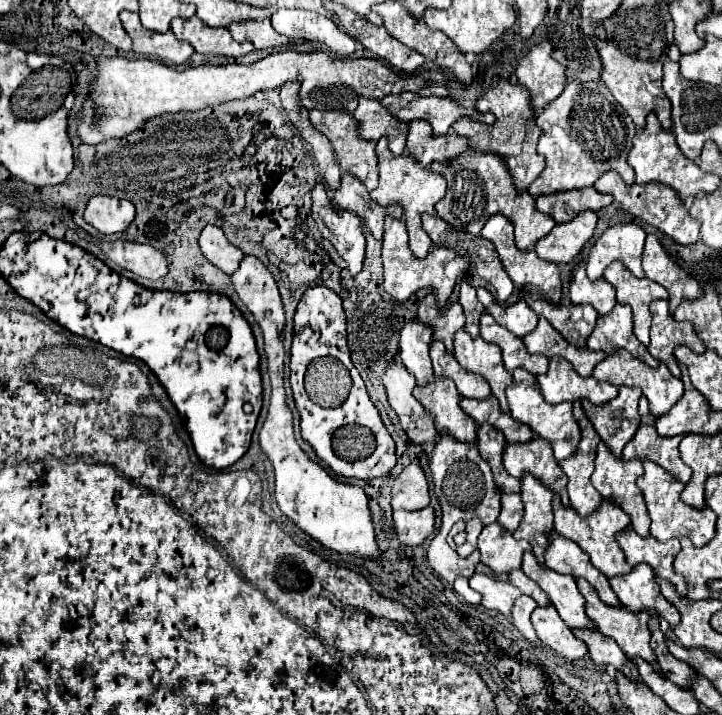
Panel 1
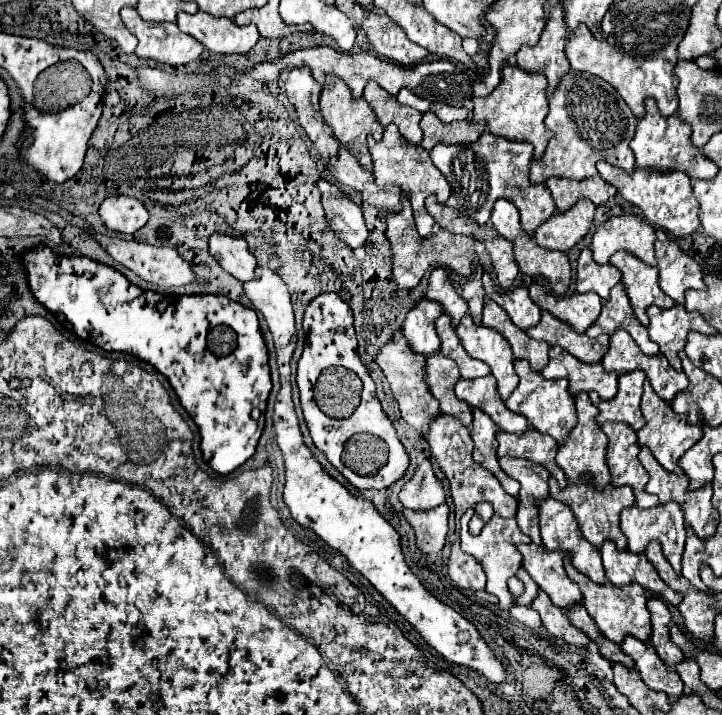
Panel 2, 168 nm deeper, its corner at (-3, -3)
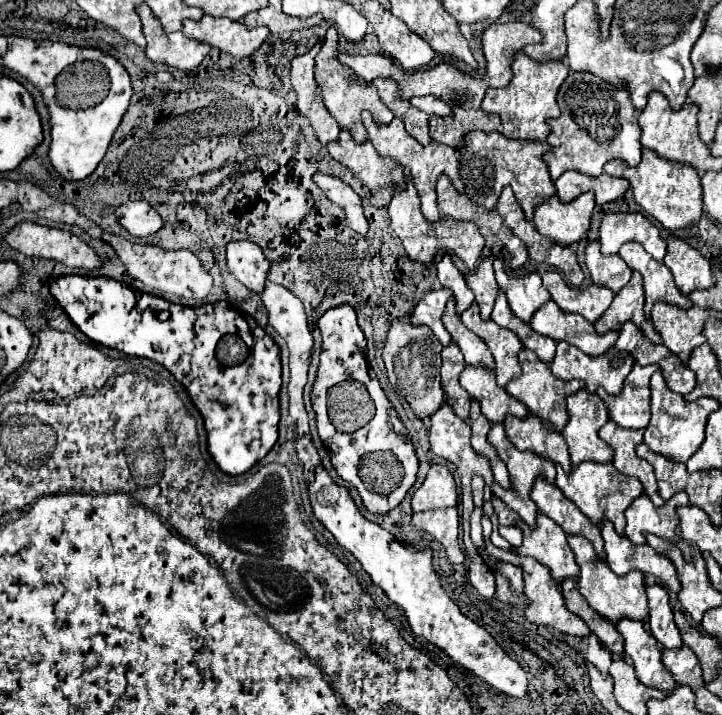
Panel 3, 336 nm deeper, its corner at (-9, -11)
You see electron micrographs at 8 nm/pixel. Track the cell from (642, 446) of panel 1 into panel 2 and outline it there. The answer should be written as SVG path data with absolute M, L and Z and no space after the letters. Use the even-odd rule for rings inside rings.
M645 380L643 384L645 392L643 392L643 400L641 400L641 410L643 410L643 416L647 420L647 424L637 432L639 436L639 444L647 444L653 452L653 456L657 458L657 462L667 470L667 472L673 472L673 474L683 474L683 470L679 468L679 458L683 456L685 450L689 450L693 444L697 444L703 436L703 430L701 430L701 424L689 424L687 416L683 414L677 414L673 412L671 404L661 400L653 388L649 386L649 380Z

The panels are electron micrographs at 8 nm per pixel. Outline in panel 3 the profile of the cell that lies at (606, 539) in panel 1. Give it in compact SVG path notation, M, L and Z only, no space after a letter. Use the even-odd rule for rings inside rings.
M583 462L577 468L571 470L571 474L565 474L557 466L557 488L563 490L563 494L589 518L593 524L601 526L605 520L613 522L615 532L619 536L625 536L625 508L631 506L635 498L643 494L643 486L637 478L621 476L613 464L595 464L595 462Z

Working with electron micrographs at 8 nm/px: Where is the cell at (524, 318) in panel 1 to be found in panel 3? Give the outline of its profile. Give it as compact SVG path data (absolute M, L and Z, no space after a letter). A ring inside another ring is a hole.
M495 260L493 268L495 268L495 278L497 278L497 284L499 284L499 290L503 290L503 294L507 296L511 312L519 320L529 324L531 316L543 304L547 304L547 300L551 300L549 292L541 286L541 276L529 274L529 276L515 278L513 274L509 274L505 270L503 260Z

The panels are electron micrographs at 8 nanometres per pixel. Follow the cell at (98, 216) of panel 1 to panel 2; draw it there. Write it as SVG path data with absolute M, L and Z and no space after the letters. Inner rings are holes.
M131 196L107 198L101 204L99 214L109 230L123 232L123 234L137 232L149 220L149 212L145 210L145 206L137 198L131 198Z

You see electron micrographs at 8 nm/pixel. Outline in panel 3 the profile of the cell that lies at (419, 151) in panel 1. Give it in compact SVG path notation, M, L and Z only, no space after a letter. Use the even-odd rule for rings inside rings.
M455 108L453 116L429 118L429 134L435 142L447 144L451 148L463 148L465 136L469 130L495 132L501 128L501 120L495 114L487 114L483 110L463 110Z

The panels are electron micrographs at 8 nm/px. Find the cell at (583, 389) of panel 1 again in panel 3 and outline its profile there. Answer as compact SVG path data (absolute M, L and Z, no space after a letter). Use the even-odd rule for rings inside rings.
M557 342L557 354L555 354L549 368L551 368L553 376L557 376L561 380L583 380L587 392L591 392L591 394L595 394L597 388L605 388L607 394L615 396L615 394L621 392L623 380L627 378L627 374L633 368L633 358L627 356L625 352L619 352L617 348L611 348L607 354L603 354L599 358L591 358L591 356L585 356L579 348L573 348L567 342Z

